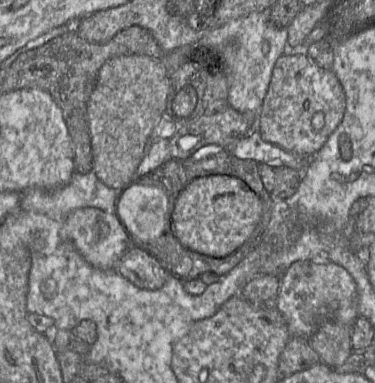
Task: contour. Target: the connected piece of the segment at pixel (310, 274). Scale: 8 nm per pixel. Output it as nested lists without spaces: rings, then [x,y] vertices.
[[[298,261],[288,268],[280,280],[276,309],[284,317],[291,337],[308,339],[326,321],[353,326],[358,318],[355,281],[349,272],[339,265]]]

